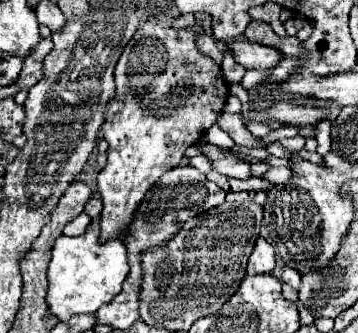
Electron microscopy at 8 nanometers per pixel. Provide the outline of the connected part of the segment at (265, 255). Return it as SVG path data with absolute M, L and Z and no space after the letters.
M260 238L248 260L248 274L270 274L274 270L274 248Z

